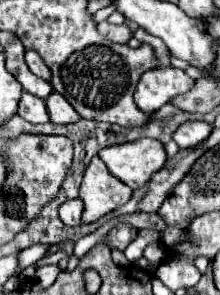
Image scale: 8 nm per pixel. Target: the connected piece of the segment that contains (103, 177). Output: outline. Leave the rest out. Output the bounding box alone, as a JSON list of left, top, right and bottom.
[80,156,132,222]

